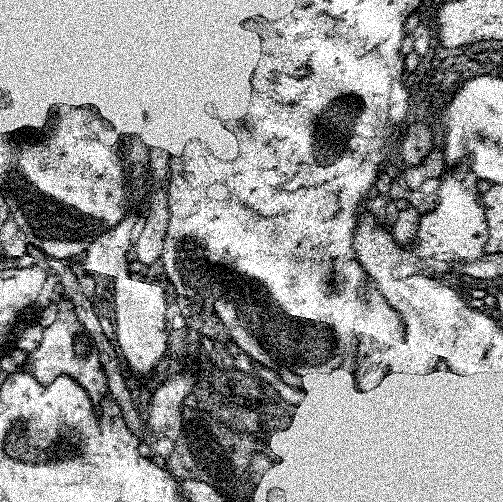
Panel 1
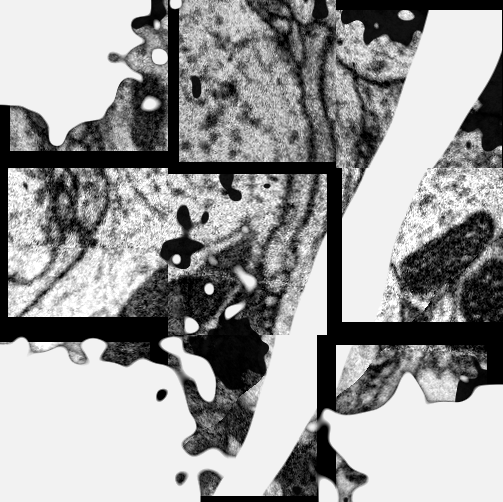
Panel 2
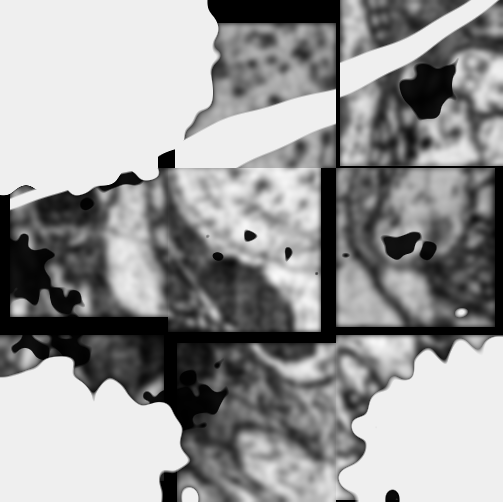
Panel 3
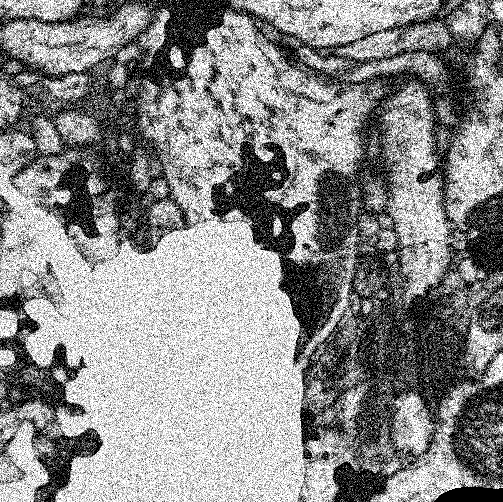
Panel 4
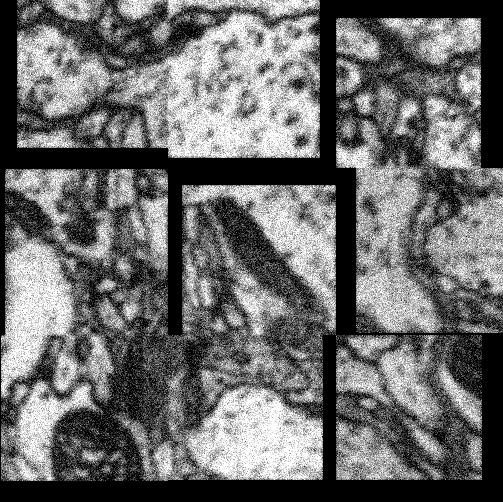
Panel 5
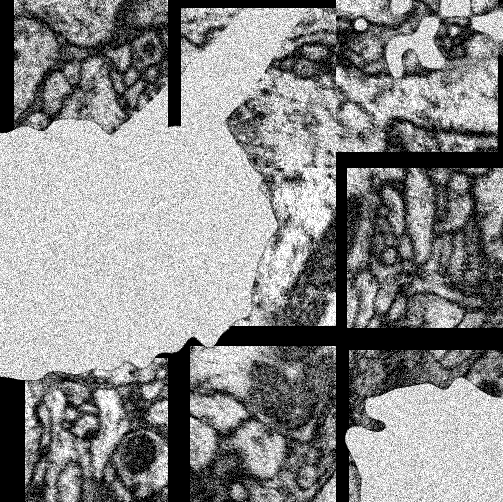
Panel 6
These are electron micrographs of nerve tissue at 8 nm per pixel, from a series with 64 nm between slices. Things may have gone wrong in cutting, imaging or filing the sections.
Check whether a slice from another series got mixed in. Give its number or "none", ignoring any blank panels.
none

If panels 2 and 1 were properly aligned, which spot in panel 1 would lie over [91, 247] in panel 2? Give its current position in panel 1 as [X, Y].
[352, 254]

